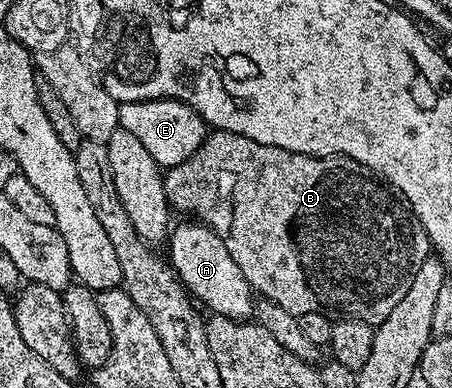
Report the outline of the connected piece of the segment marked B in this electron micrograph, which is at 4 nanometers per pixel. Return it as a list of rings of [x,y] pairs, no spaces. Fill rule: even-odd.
[[[211,131],[202,145],[186,161],[165,169],[162,185],[166,191],[166,203],[175,213],[191,212],[195,221],[201,222],[215,232],[224,242],[228,254],[232,254],[232,262],[240,266],[240,274],[250,283],[251,289],[259,297],[276,302],[276,306],[288,310],[288,314],[300,316],[322,312],[331,318],[359,320],[378,325],[392,314],[392,310],[404,298],[408,286],[412,286],[412,278],[416,278],[416,270],[431,255],[430,239],[424,226],[416,218],[405,196],[387,184],[382,177],[376,175],[368,166],[356,162],[347,156],[309,156],[292,150],[284,150],[280,146],[264,146],[264,142],[252,142],[252,138],[244,138],[244,134]]]

